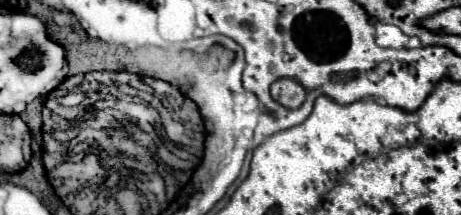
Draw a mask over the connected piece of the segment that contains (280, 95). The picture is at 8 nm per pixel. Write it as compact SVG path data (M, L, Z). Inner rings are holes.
M276 80L270 88L270 94L278 104L282 104L284 108L292 108L292 110L300 108L306 98L304 88L300 88L296 80Z

